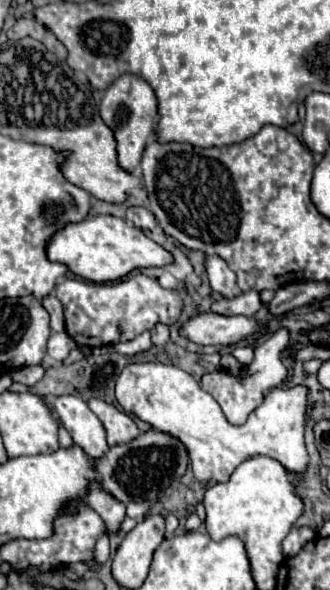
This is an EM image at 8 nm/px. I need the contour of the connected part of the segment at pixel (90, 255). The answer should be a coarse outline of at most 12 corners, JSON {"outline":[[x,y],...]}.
{"outline":[[113,215],[69,223],[51,261],[109,283],[173,255]]}

